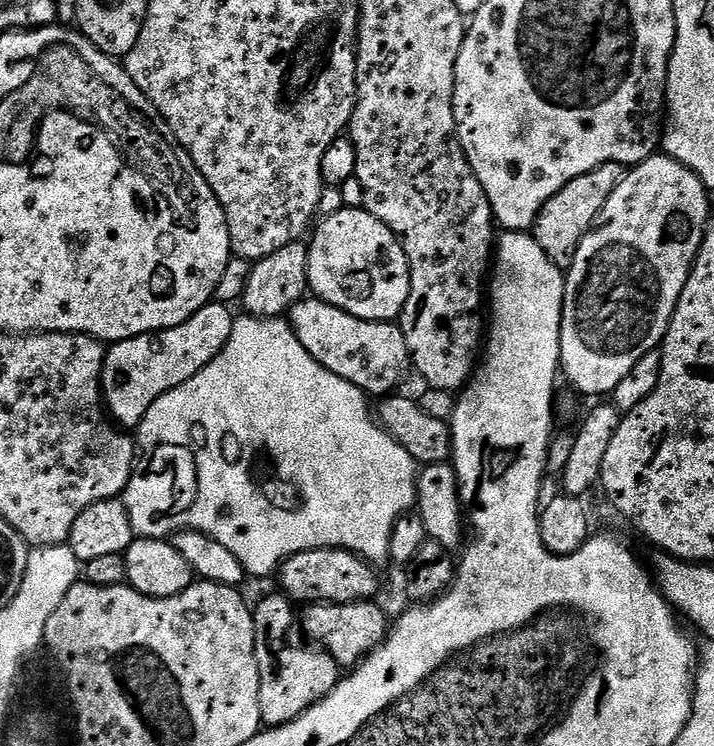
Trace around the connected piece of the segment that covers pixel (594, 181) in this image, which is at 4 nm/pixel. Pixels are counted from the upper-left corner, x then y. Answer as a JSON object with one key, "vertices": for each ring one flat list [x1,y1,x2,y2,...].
{"vertices":[[623,164,598,166,574,178,574,182,566,182,566,186,562,186,562,190,558,190,558,194,554,194,554,198,550,198,546,206,542,206,530,232,536,237,538,246,546,250,546,254,555,264,561,266,571,264,573,258,576,257,582,238,586,238,586,234,597,227,602,214,602,206,610,202,610,194,614,194,614,190,620,185,620,179,624,177,625,171]]}

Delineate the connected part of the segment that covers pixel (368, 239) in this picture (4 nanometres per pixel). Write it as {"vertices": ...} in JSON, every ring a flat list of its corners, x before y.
{"vertices":[[343,207,340,212,323,217,311,236,308,244,308,286,319,299,363,320,392,322,399,317,406,306,406,298,410,298,410,266,403,244,382,221,364,208]]}

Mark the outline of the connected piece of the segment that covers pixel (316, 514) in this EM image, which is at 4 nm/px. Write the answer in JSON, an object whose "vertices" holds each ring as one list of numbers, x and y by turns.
{"vertices":[[237,315,232,321,230,338,224,349,201,372,194,374,190,382,182,382,182,386,162,394,162,398,158,398,158,402,146,410,146,418,142,418,138,429,138,448,142,455,137,459,130,482,122,493,133,533,140,538,162,540,186,528,198,530,214,538,214,542,222,542,222,546,226,546,226,550,230,550,230,554,242,562,249,577,268,576,271,572,273,575,289,556,315,548,344,548,369,562,387,561,390,534,398,518,409,515,416,507,418,465,416,459,380,427,374,419,373,409,372,412,368,409,368,400,369,397,361,388,346,378,338,378,338,374,318,363,306,346,298,342,296,332,287,319]]}

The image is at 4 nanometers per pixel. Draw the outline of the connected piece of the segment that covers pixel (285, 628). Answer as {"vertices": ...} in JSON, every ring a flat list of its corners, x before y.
{"vertices":[[283,594,264,596,252,608,254,618,254,646,258,658,258,706,261,721,268,728,280,728,296,720,310,706,314,706,342,679,342,669,334,657,319,647,299,648,288,641,292,632,292,623,298,616,292,613,293,601]]}

